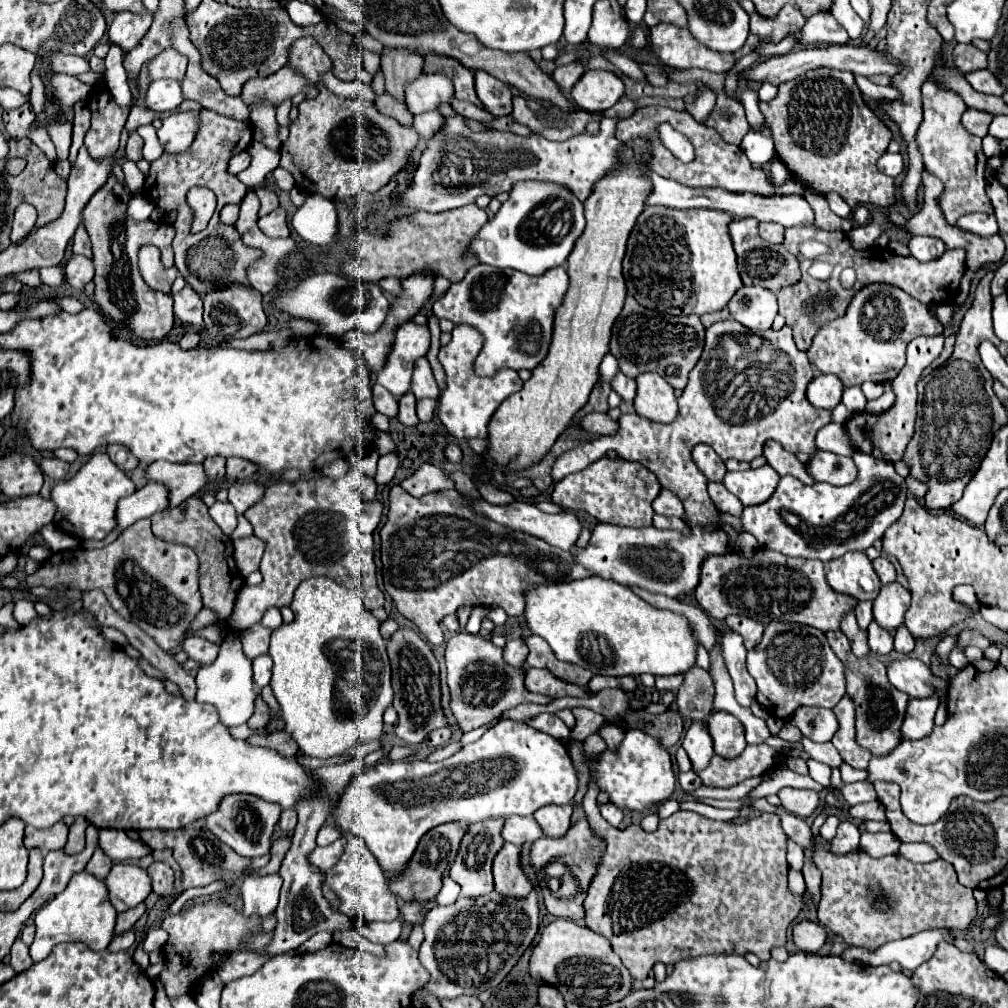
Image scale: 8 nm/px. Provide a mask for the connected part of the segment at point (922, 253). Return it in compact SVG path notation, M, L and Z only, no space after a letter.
M912 236L910 244L908 244L912 256L920 262L928 262L928 260L936 260L944 254L946 246L940 238L932 238L932 236Z

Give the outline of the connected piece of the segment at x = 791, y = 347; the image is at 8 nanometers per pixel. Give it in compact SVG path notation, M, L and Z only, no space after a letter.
M724 320L716 322L706 330L706 346L704 352L698 360L698 364L692 368L688 384L680 396L680 412L678 418L670 424L660 424L652 422L648 418L642 418L638 414L622 414L620 416L620 432L612 438L600 436L588 442L578 444L576 448L564 452L552 466L552 482L560 482L564 476L572 472L584 470L590 462L606 456L608 450L614 450L622 460L634 460L652 470L658 478L658 482L676 492L678 498L684 502L684 510L690 518L688 526L698 526L698 524L712 524L718 522L720 512L710 500L707 492L707 478L699 471L694 460L692 460L692 448L696 444L708 444L714 448L714 452L722 458L736 458L736 460L746 460L752 462L756 456L762 456L762 448L766 440L778 440L788 452L816 452L816 432L830 424L832 414L830 410L820 410L814 408L806 400L806 386L812 382L812 366L806 356L806 352L798 350L794 340L792 340L792 330L784 326L782 330L766 330L764 334L756 334L736 320Z

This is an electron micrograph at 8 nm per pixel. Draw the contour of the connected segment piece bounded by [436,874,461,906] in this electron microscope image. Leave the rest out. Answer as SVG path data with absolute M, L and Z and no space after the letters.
M445 874L444 888L442 888L442 890L440 890L440 894L436 896L436 902L438 902L440 906L442 906L442 904L444 904L444 906L446 906L446 904L450 906L452 902L456 902L456 898L458 898L460 890L460 886L458 886L458 884L448 876L448 874Z

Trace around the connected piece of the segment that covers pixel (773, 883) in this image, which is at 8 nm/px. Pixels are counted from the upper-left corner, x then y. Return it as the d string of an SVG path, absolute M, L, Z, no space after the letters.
M588 786L582 806L592 830L606 838L608 848L600 862L600 872L588 888L584 920L590 930L610 940L636 982L642 982L656 962L676 964L680 958L702 956L708 952L752 952L760 960L770 960L770 950L786 944L786 930L800 914L806 900L792 894L788 888L788 836L776 814L764 812L760 818L744 824L728 824L694 812L676 812L670 818L660 820L658 830L648 834L636 824L626 830L610 826L600 816L596 804L598 792L598 786Z

